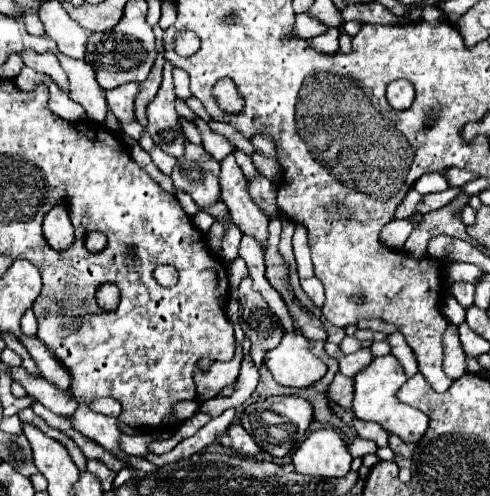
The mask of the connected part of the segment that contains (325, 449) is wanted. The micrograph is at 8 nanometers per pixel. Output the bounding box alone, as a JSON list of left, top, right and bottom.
[292,429,352,477]

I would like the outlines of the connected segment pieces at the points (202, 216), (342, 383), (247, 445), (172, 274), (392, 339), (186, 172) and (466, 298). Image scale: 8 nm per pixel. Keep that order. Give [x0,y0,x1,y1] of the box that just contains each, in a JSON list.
[[192,211,214,231],[328,373,354,409],[218,423,260,457],[154,265,176,287],[386,331,418,377],[172,141,220,209],[450,283,474,309]]

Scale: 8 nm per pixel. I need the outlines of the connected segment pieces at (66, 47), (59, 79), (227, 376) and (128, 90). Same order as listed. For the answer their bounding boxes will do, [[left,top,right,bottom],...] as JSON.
[[38,1,88,59],[20,49,68,93],[194,351,242,401],[104,83,140,123]]

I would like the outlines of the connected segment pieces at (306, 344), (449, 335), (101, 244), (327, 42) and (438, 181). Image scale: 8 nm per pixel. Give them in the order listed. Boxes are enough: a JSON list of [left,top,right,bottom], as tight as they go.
[[264,331,326,387],[444,323,466,381],[86,231,106,251],[310,29,340,55],[414,173,448,195]]

